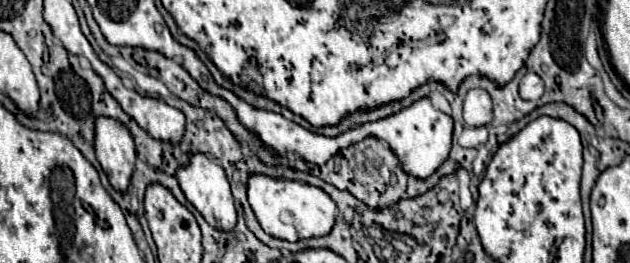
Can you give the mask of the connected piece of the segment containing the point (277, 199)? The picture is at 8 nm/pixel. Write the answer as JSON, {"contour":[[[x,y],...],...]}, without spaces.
{"contour":[[[251,174],[247,182],[247,200],[263,230],[275,238],[283,238],[289,242],[309,236],[325,236],[335,224],[335,202],[329,198],[329,194],[325,194],[325,190],[307,182],[271,178],[267,174]]]}

